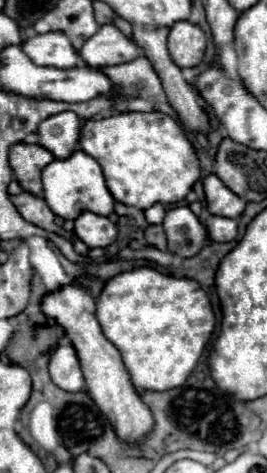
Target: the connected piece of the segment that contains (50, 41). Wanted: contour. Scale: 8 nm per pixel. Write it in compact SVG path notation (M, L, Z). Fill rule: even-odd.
M61 32L35 34L21 44L23 52L37 66L55 66L55 68L73 68L79 54L73 50L69 38Z

